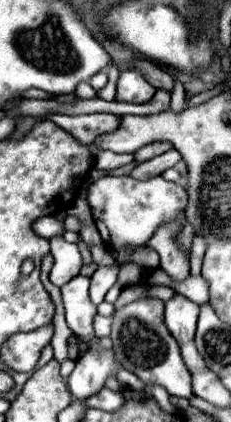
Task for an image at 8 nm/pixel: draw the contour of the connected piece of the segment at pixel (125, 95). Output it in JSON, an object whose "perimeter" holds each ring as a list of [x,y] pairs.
{"perimeter":[[[128,69],[120,73],[116,101],[128,101],[128,103],[146,103],[152,99],[156,89],[138,73],[136,69]]]}

